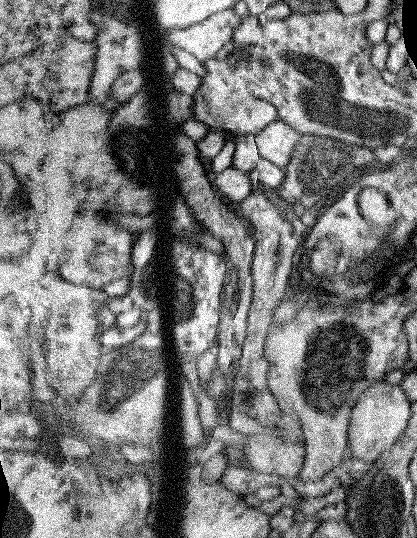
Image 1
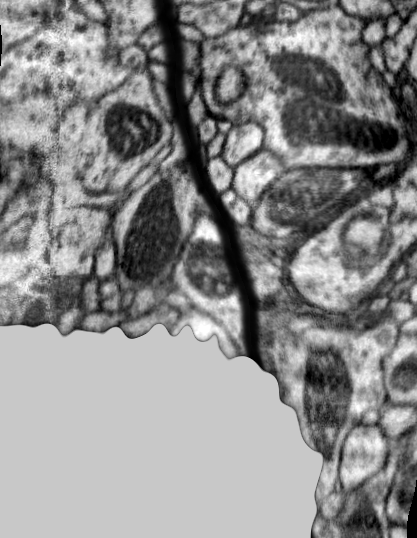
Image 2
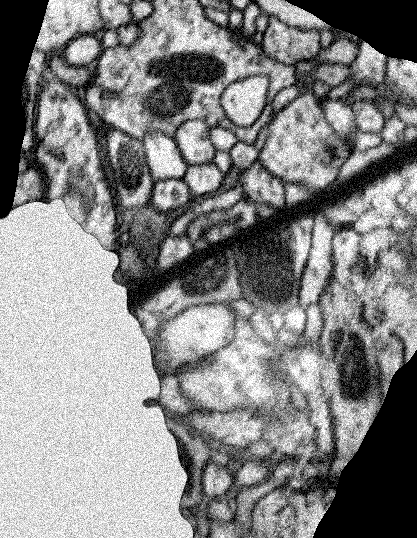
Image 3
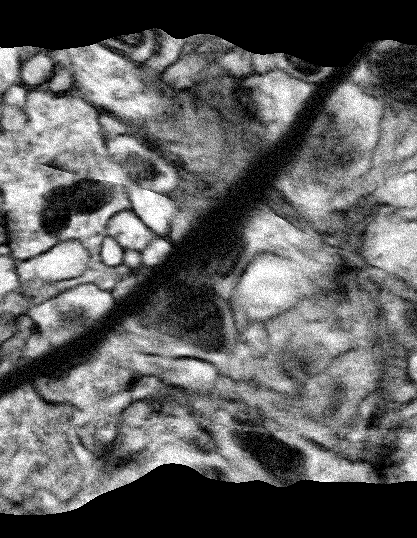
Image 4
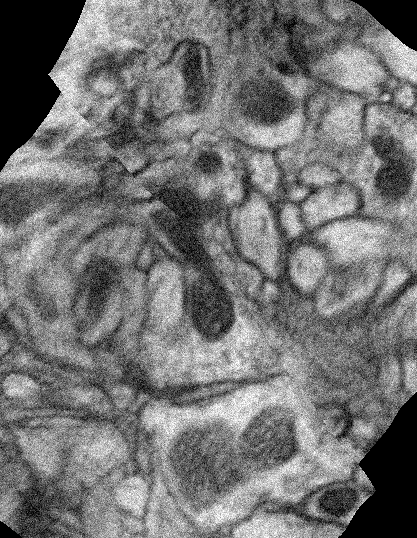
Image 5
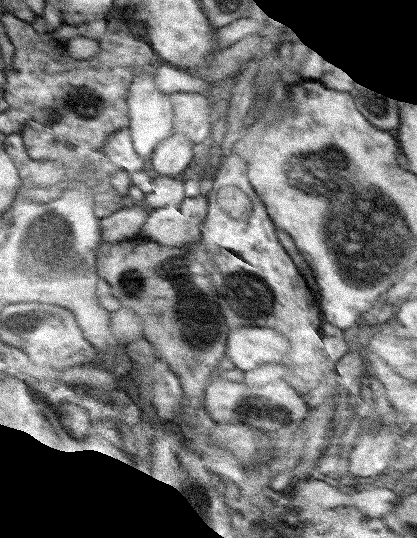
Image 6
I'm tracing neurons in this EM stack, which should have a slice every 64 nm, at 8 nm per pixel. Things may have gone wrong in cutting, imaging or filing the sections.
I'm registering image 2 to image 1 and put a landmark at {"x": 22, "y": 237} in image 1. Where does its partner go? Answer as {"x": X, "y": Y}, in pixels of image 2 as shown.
{"x": 27, "y": 234}

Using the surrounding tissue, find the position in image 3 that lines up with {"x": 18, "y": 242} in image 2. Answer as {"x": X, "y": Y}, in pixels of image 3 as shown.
{"x": 397, "y": 286}

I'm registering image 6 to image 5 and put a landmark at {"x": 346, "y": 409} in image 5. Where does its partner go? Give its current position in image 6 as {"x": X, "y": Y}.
{"x": 295, "y": 84}

